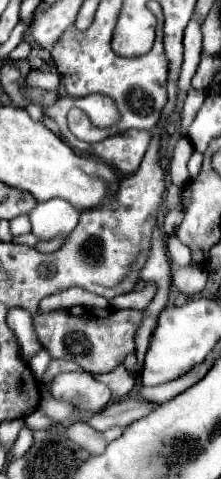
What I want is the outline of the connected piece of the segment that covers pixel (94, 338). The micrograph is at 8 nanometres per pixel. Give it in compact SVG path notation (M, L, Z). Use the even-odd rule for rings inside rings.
M73 306L67 310L37 312L33 316L33 328L51 358L65 358L77 362L91 374L105 374L119 366L127 354L135 352L135 330L141 322L141 310L117 310L117 308L93 308Z

